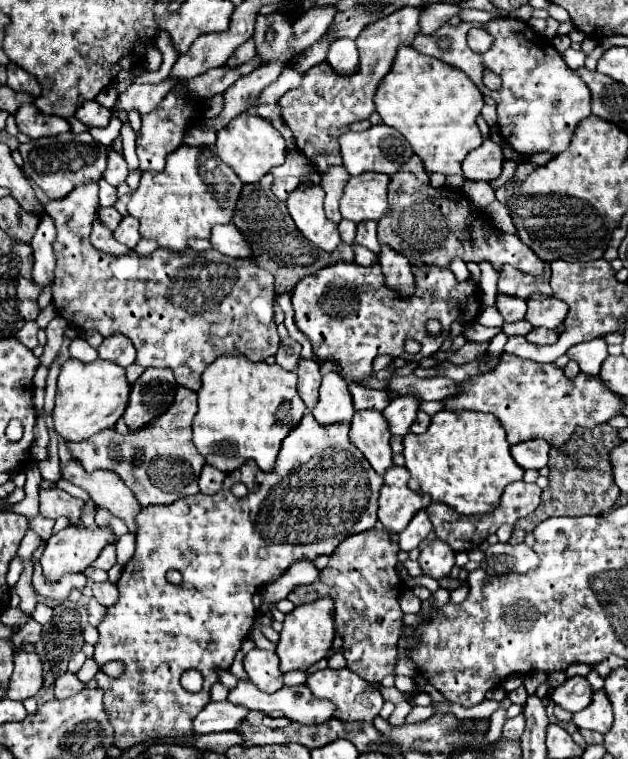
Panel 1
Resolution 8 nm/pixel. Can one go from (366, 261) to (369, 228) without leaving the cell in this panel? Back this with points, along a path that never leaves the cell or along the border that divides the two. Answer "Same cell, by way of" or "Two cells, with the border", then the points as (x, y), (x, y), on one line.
Two cells, with the border (354, 244), (367, 247), (369, 251), (372, 251), (373, 253), (375, 253), (375, 255), (379, 256)

